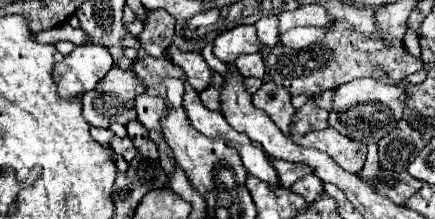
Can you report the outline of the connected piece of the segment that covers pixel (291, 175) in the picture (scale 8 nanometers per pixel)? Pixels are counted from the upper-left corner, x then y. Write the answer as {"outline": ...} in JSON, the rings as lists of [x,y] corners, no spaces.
{"outline":[[[273,160],[273,168],[277,172],[277,178],[279,178],[279,186],[281,188],[291,188],[293,182],[297,182],[299,178],[311,174],[311,168],[305,166],[305,164],[293,164],[293,162],[285,162],[285,160]]]}

